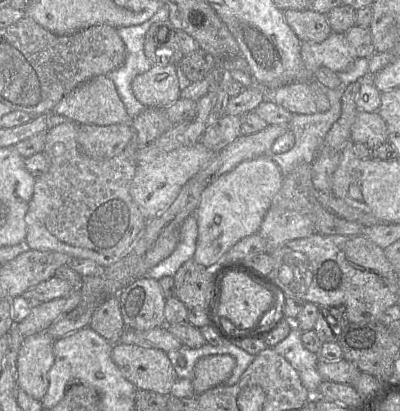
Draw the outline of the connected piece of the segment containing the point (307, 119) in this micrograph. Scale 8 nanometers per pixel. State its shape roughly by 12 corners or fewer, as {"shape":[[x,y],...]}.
{"shape":[[327,89],[326,112],[293,114],[292,149],[272,154],[283,176],[312,164],[341,113],[342,89]]}

